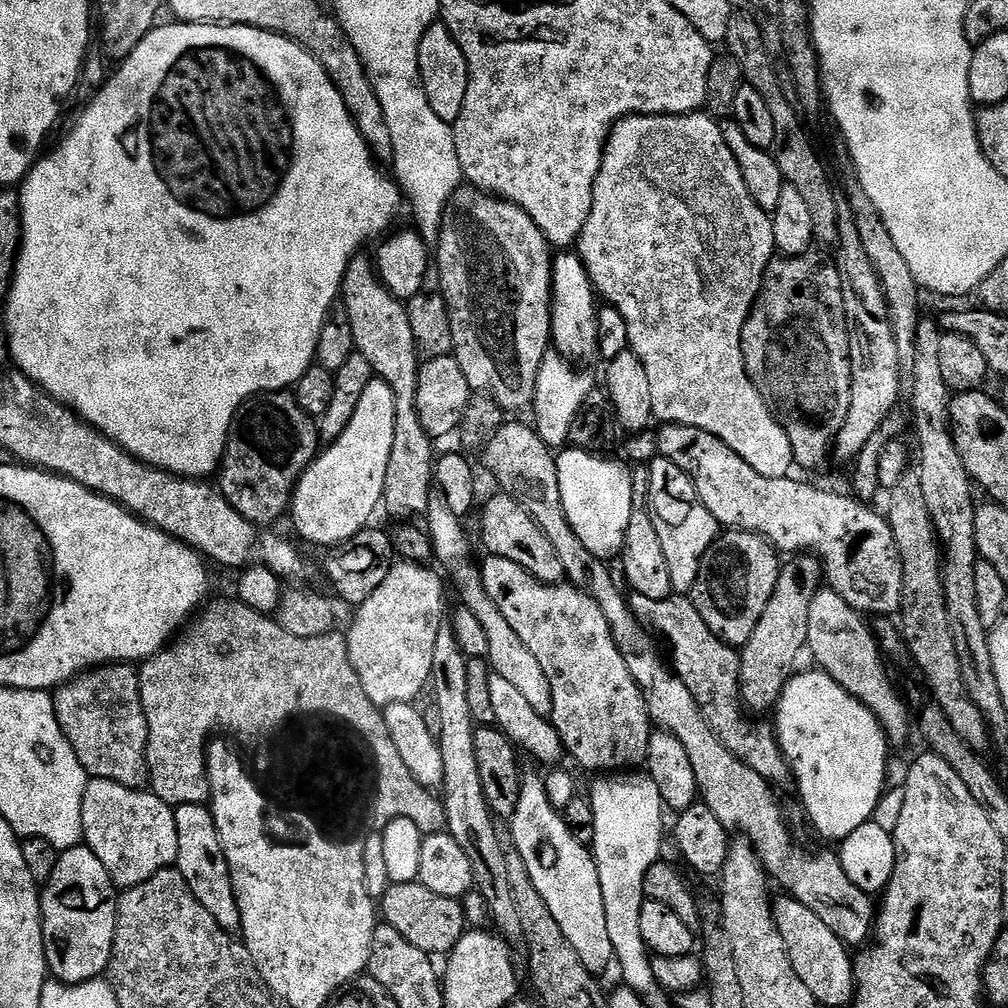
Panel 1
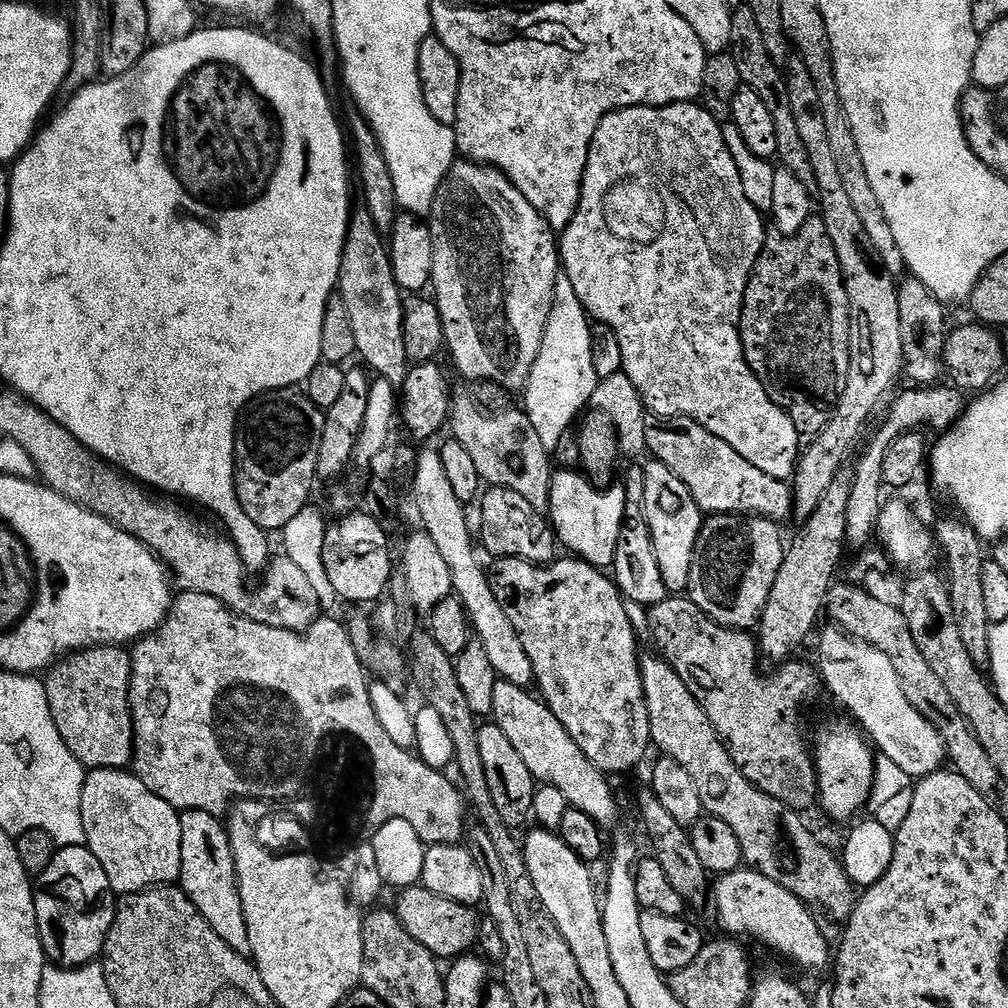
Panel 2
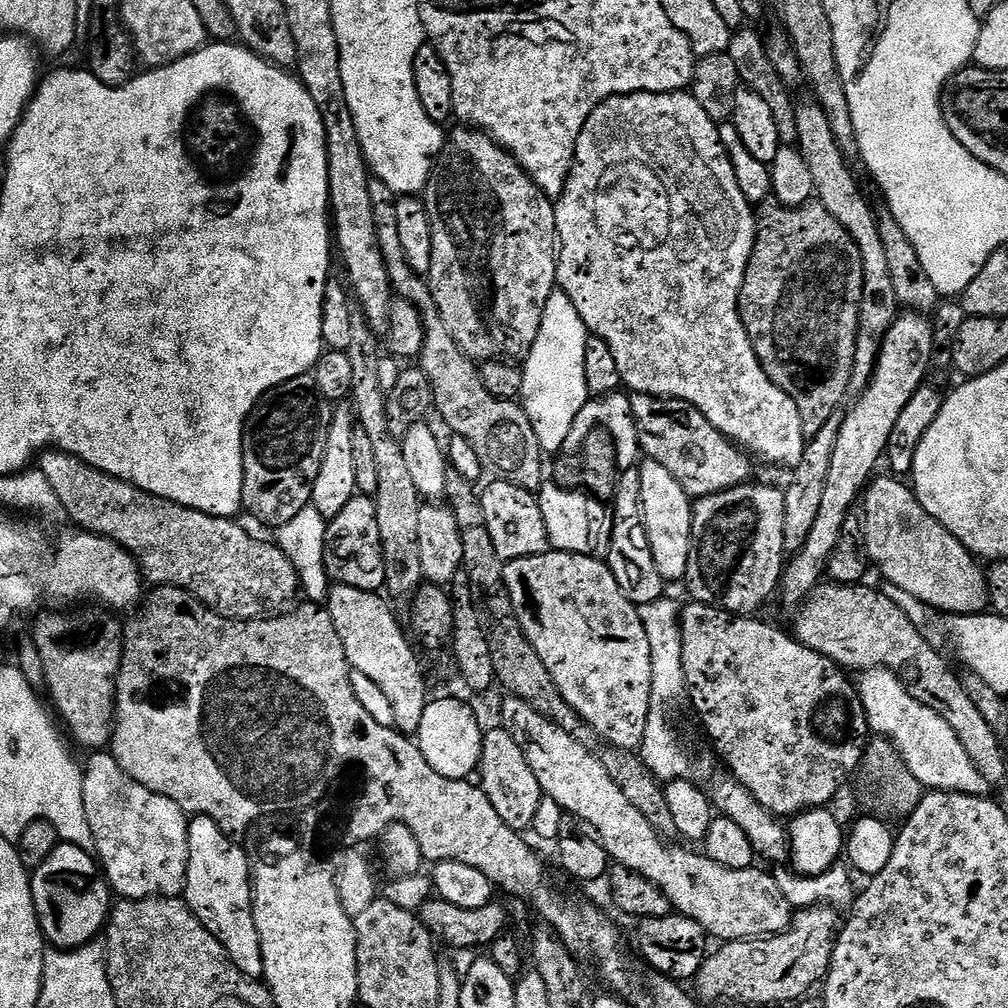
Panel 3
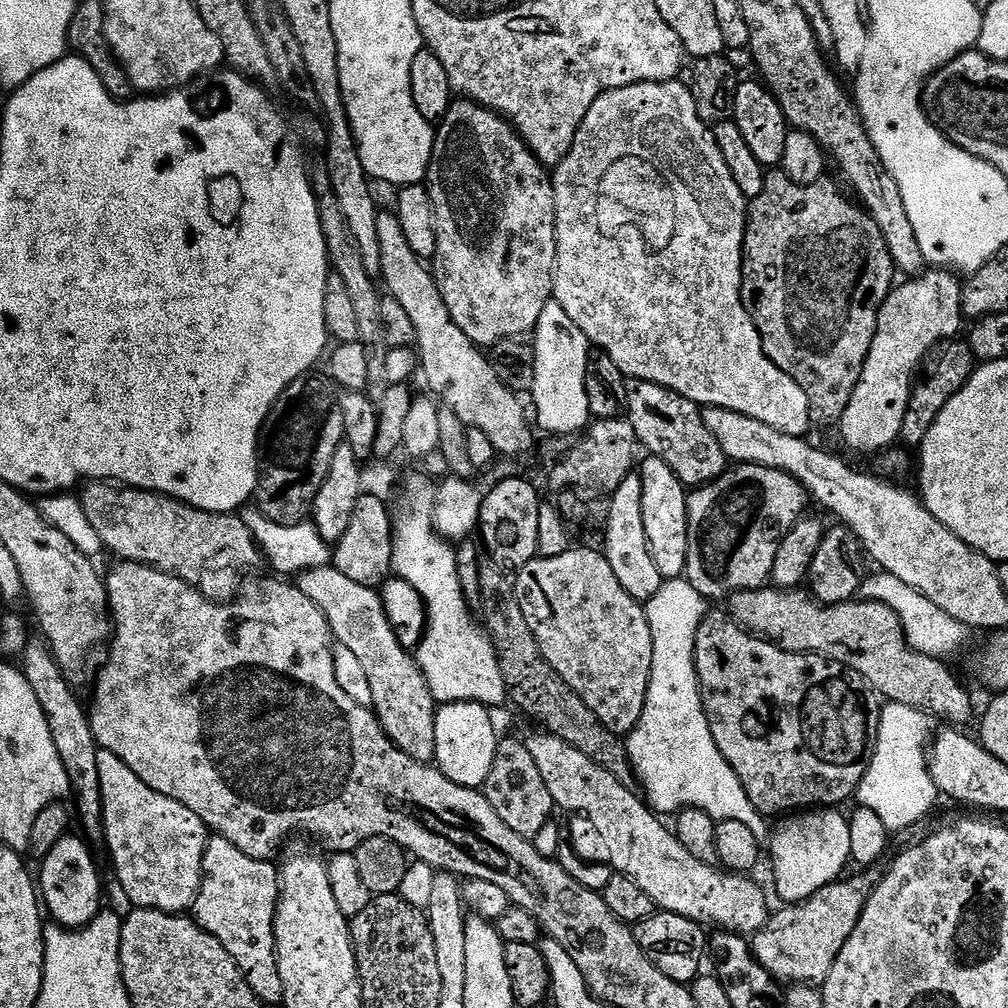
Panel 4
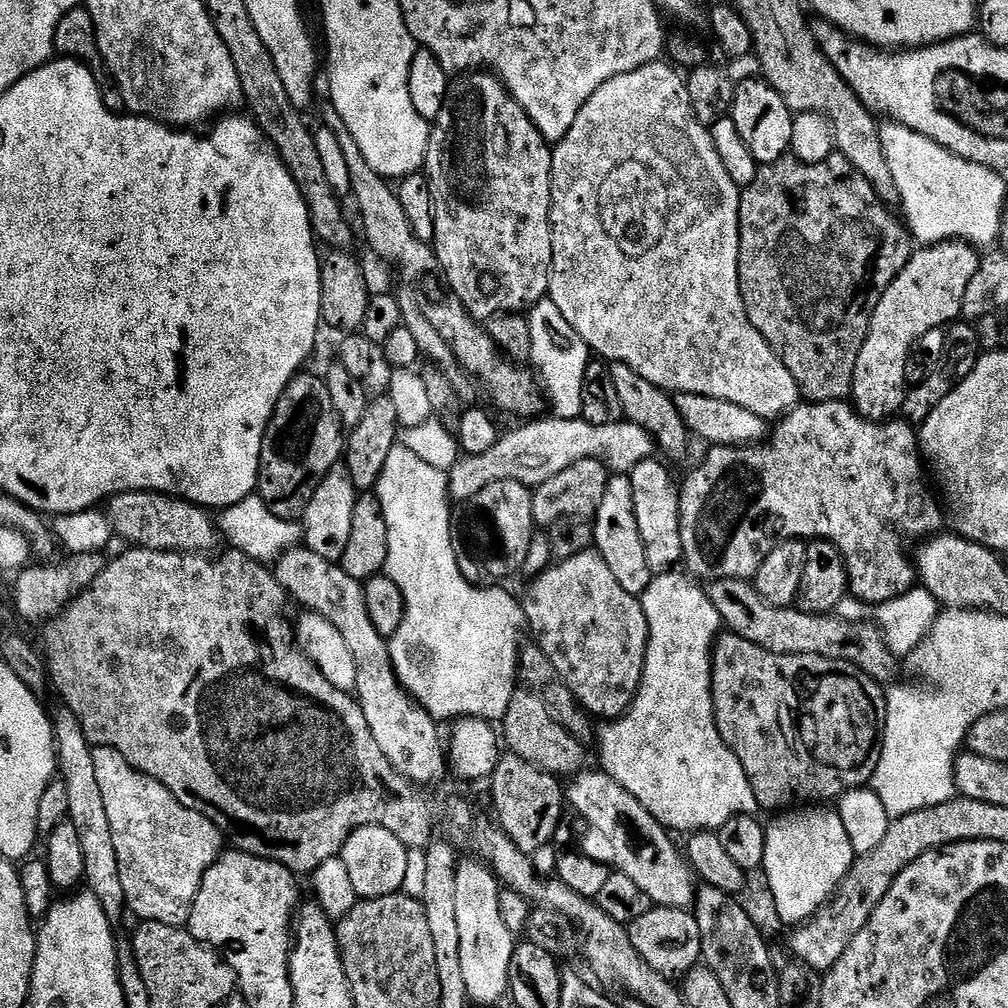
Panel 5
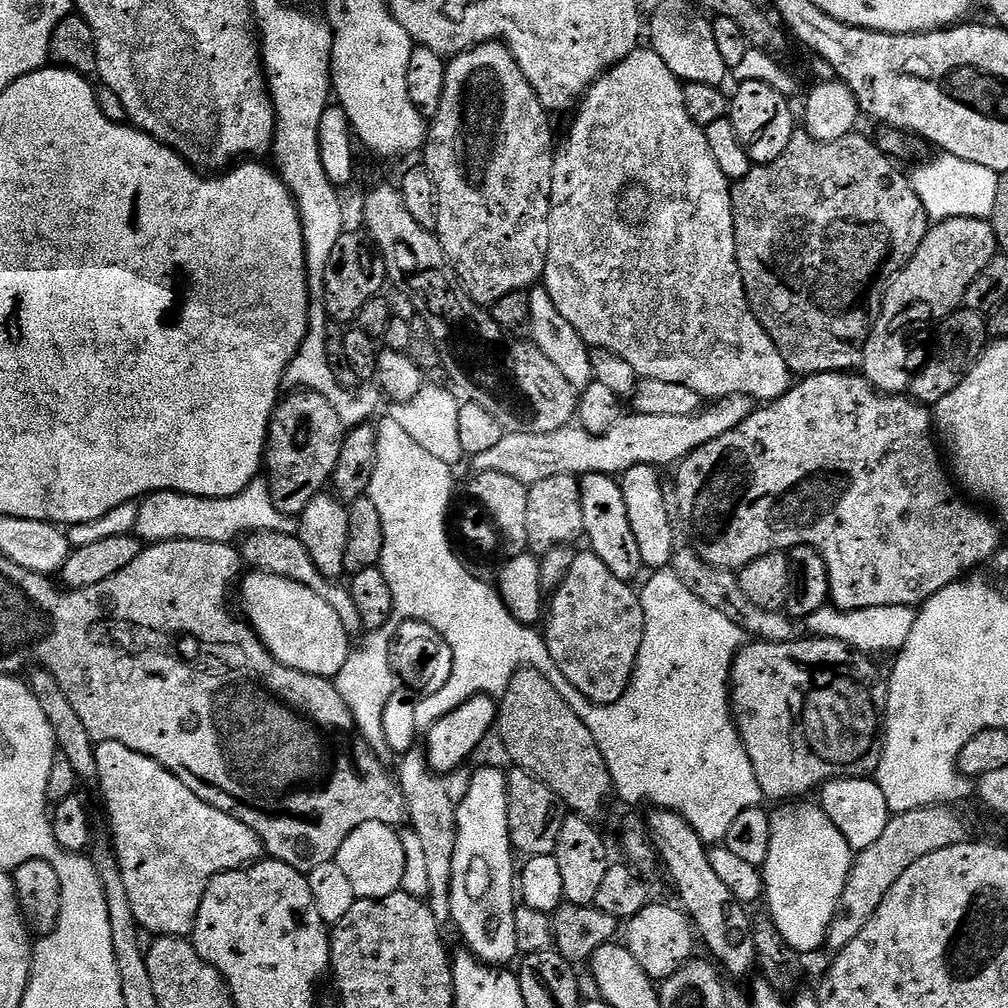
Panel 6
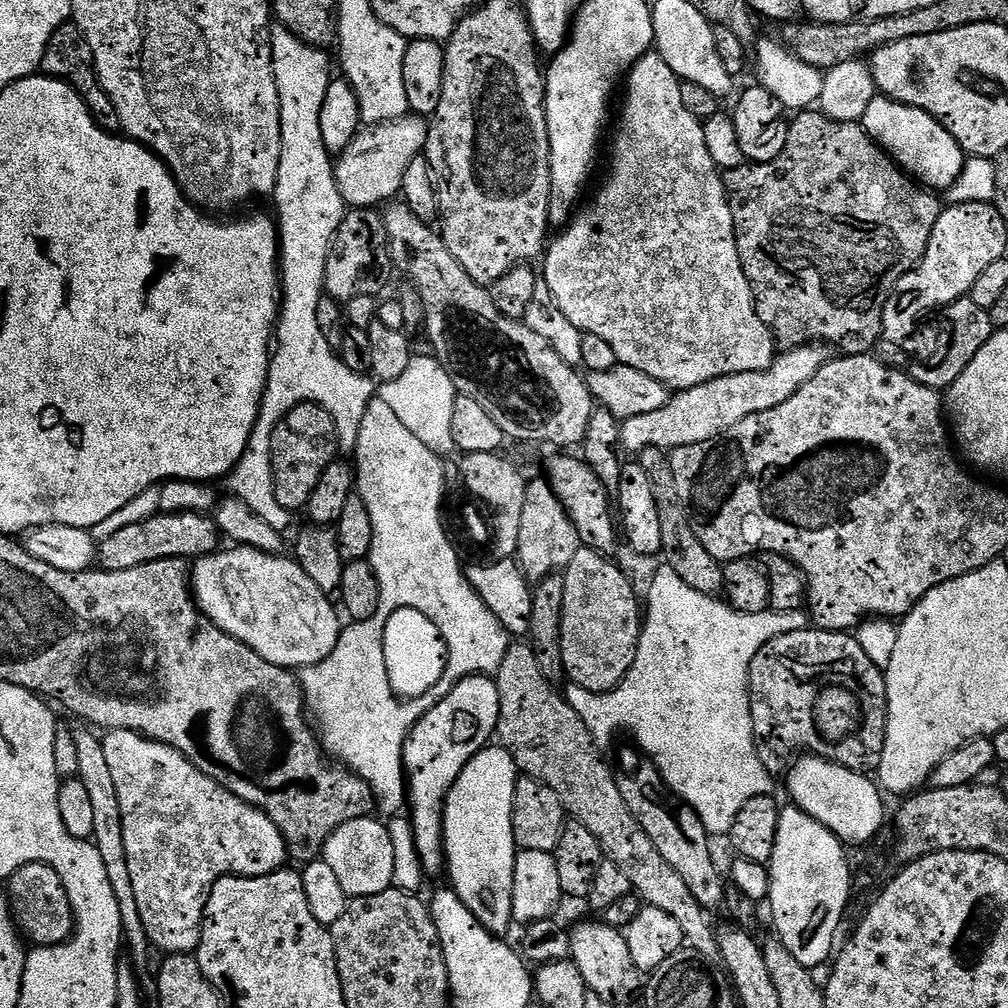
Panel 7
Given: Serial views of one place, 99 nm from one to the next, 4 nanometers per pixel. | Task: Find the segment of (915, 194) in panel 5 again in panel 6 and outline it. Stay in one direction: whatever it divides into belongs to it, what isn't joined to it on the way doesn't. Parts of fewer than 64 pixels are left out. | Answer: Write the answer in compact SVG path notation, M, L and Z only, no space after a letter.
M947 154L937 157L937 160L910 172L912 186L926 210L929 221L939 222L950 218L989 219L994 210L994 198L998 194L998 174L994 170L986 170L986 166L962 162L962 158Z

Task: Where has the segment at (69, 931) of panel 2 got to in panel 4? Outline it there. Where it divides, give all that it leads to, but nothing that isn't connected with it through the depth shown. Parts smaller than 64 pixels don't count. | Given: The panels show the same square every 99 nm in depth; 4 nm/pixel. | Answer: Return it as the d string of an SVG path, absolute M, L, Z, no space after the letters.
M65 834L46 854L39 865L38 896L43 907L53 916L55 923L62 928L82 928L102 911L100 904L100 872L92 861L92 852L79 835Z

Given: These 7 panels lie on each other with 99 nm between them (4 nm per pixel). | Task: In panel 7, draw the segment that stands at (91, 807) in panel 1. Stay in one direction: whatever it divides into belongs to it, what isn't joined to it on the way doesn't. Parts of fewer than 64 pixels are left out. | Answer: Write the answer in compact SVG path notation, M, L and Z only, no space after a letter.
M134 730L105 731L102 739L106 750L106 763L110 766L110 775L114 777L114 787L118 789L118 806L122 806L122 838L126 838L126 862L130 862L130 882L134 882L134 898L138 898L138 910L142 914L142 926L146 926L148 941L152 946L160 947L165 954L195 953L200 945L200 927L204 921L210 890L223 876L265 876L280 871L290 860L284 836L261 808L242 802L242 798L202 774L202 770L195 768L177 748L146 738Z

